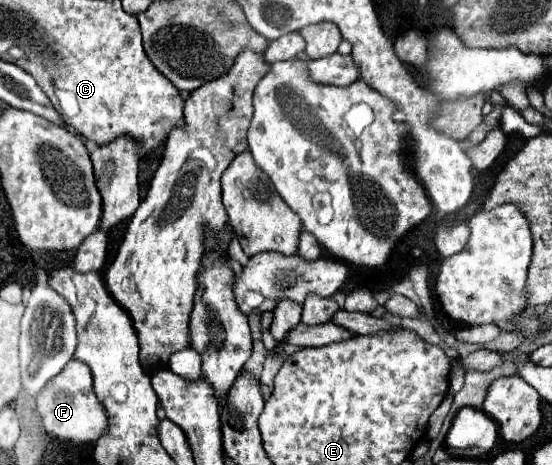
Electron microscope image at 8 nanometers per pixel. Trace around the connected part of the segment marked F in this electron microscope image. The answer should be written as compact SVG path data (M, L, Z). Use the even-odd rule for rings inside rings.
M70 360L64 370L42 388L42 392L36 396L36 402L42 424L50 436L70 440L74 444L86 444L96 442L108 426L106 412L92 390L90 368L80 360Z

